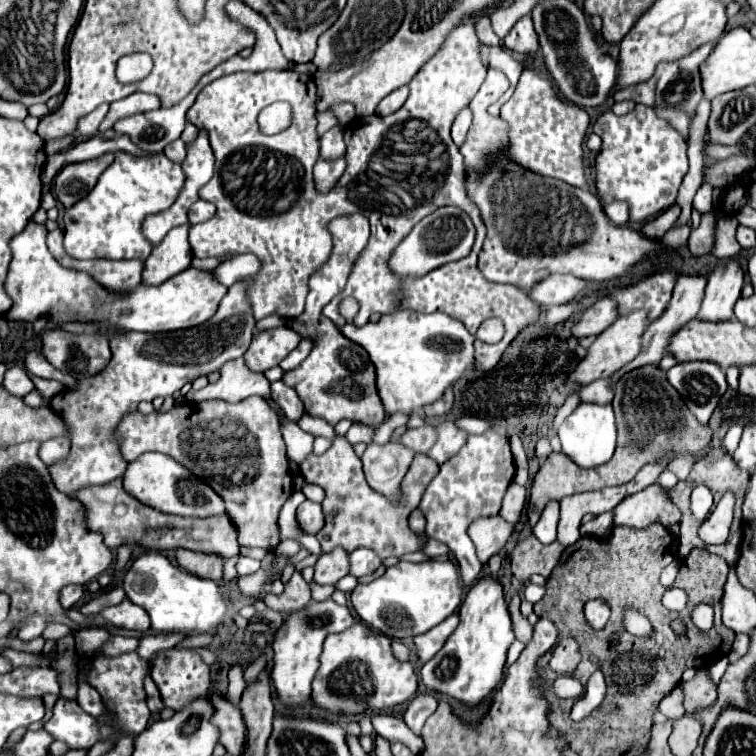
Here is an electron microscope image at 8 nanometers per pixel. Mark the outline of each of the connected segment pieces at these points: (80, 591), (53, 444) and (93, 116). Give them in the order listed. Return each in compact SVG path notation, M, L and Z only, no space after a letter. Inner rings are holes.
M66 585L60 589L60 605L64 609L70 609L74 603L80 601L80 597L84 595L84 587L82 585Z
M54 437L54 439L42 441L42 445L38 449L38 455L46 465L52 465L52 463L64 459L68 455L68 449L70 449L68 437Z
M100 105L96 111L80 117L80 119L78 119L78 135L82 135L82 137L96 135L96 129L98 129L100 121L104 119L106 111L108 111L108 105Z

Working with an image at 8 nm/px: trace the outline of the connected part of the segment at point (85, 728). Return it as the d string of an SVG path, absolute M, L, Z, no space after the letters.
M58 697L52 719L44 729L58 741L70 745L70 749L90 749L98 741L98 727L92 715L80 709L76 701L66 701Z

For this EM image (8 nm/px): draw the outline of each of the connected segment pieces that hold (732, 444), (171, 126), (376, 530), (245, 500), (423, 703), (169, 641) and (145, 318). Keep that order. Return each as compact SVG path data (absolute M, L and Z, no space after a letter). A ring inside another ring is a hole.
M734 425L734 427L726 433L722 445L724 445L724 449L728 449L728 453L734 453L734 451L736 451L738 441L740 441L740 433L742 433L742 427L740 427L740 425Z
M200 83L194 91L178 105L170 109L156 109L148 113L138 113L114 123L114 131L120 135L128 135L134 145L142 151L160 153L168 143L176 141L186 125L186 111L194 103L196 95L200 93Z
M336 437L332 441L332 447L324 455L310 455L302 465L300 473L308 483L316 483L326 491L326 499L322 503L324 515L326 515L326 525L318 531L318 541L322 545L322 551L332 551L334 547L344 547L348 553L352 553L358 547L372 549L378 553L382 559L386 557L402 557L406 553L420 551L424 543L428 541L428 535L416 535L408 527L408 515L418 507L426 483L430 483L436 473L438 473L438 463L430 459L428 455L416 453L410 471L406 473L400 491L402 497L400 501L390 501L382 493L374 491L368 481L364 479L360 457L356 457L352 445L348 443L346 437Z
M248 397L244 401L238 403L228 403L228 401L204 401L204 403L190 403L184 401L182 405L166 411L166 413L150 413L150 415L142 415L142 413L130 413L126 415L120 425L118 425L118 435L120 435L120 449L122 449L122 457L130 463L136 457L140 457L146 451L158 451L164 453L172 459L176 459L180 465L184 465L192 475L196 475L200 481L204 481L206 485L210 485L226 503L226 513L232 519L236 531L238 531L238 543L240 545L248 545L248 547L262 547L266 551L272 551L278 543L280 543L280 529L278 529L278 513L282 509L282 505L286 503L286 499L294 493L294 477L288 469L288 459L286 459L286 445L282 441L282 433L280 433L280 421L276 417L276 413L270 409L270 405L262 399L262 397Z
M418 693L418 695L410 701L410 705L408 705L406 713L404 713L406 725L408 725L416 735L420 735L420 729L424 727L424 721L436 711L436 707L438 707L438 701L436 701L434 695L430 695L430 693Z
M172 633L172 635L148 635L144 639L140 639L140 647L138 647L138 655L142 659L148 659L152 657L154 653L158 651L164 651L164 649L170 649L170 647L176 647L180 641L184 641L186 635L180 635L180 633Z
M30 221L24 231L10 239L12 261L4 281L4 289L14 305L4 315L8 321L34 321L42 313L50 313L50 321L54 325L78 319L94 321L98 327L112 325L120 331L164 333L206 323L216 313L218 303L228 291L228 287L216 281L212 271L188 267L162 285L138 285L136 291L130 291L126 295L112 293L94 283L86 273L78 273L58 265L58 261L50 255L46 247L46 235L48 229L44 225Z

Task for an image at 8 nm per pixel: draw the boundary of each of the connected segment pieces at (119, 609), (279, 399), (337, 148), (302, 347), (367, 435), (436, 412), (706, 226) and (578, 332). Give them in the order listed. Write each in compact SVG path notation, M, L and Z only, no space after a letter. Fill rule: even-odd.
M128 599L116 607L104 609L100 615L106 617L112 625L122 627L122 629L142 631L142 633L150 629L148 613L144 613L144 609L140 609L138 605L132 605L132 601L128 601Z
M282 381L272 383L270 395L272 395L272 401L276 405L280 405L280 409L284 411L288 421L298 421L304 415L304 405L302 405L298 393L294 389L290 389L288 385L284 385Z
M332 127L320 139L320 157L324 161L334 161L334 159L340 159L344 153L346 153L346 145L344 145L344 139L342 139L342 129Z
M304 339L304 341L300 341L300 345L292 351L292 353L288 353L288 357L284 357L282 359L282 363L280 363L280 367L284 369L284 371L290 371L290 369L296 369L304 359L306 359L306 355L310 353L310 349L312 349L312 341L308 341L308 339Z
M352 423L352 445L354 443L372 443L372 437L374 437L374 427L368 427L368 425L360 425L360 423Z
M448 387L438 401L434 401L432 405L426 405L422 411L424 411L426 417L442 417L442 415L446 415L452 409L452 401L454 401L452 387Z
M706 213L706 215L702 215L700 225L696 229L692 229L690 239L688 239L688 249L692 255L700 257L700 255L708 255L712 251L714 223L716 223L716 217L712 213Z
M602 299L596 305L592 305L590 309L584 311L580 321L572 327L572 337L582 339L582 337L588 337L588 335L600 335L608 325L612 325L612 321L616 317L618 317L618 313L616 313L614 301Z

